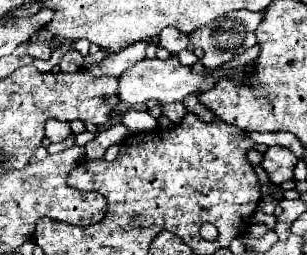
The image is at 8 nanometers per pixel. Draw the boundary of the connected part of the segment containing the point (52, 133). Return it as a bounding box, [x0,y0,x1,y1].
[45,118,71,142]

